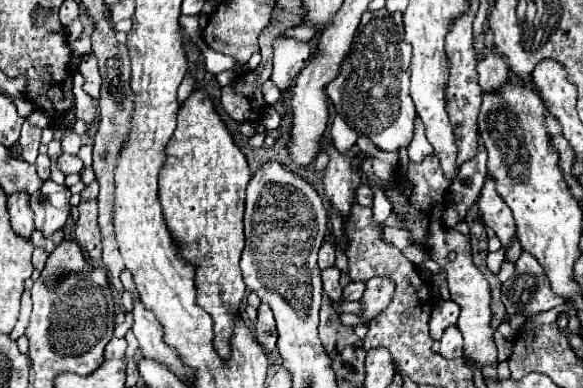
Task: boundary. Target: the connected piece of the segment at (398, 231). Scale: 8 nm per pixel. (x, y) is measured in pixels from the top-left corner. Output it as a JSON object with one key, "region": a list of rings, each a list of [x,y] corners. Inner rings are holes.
{"region":[[[386,228],[384,230],[384,240],[388,244],[394,244],[398,250],[404,250],[408,246],[408,242],[410,242],[408,236],[410,234],[408,232],[402,232],[402,228]]]}

